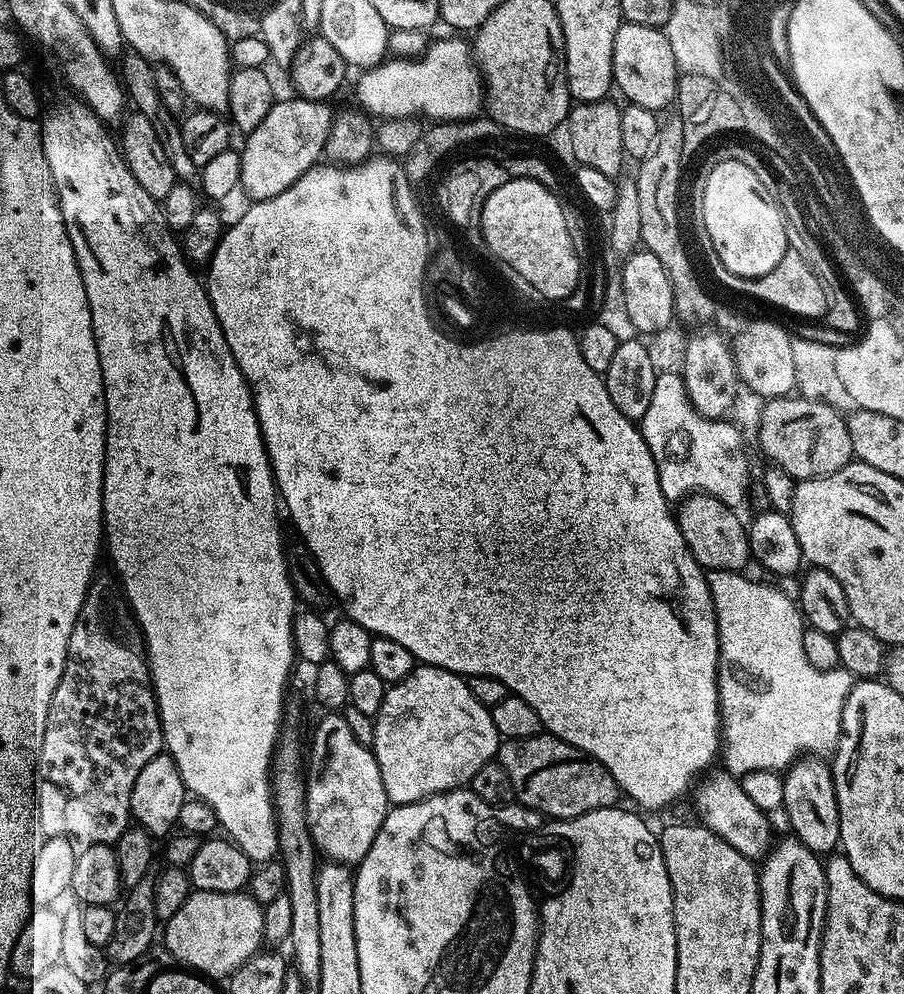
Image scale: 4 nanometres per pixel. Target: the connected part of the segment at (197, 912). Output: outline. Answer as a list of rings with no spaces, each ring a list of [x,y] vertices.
[[[193,891],[186,898],[184,905],[166,921],[162,928],[162,944],[172,953],[173,961],[182,963],[189,969],[208,978],[224,976],[227,972],[239,973],[240,967],[256,952],[261,951],[265,943],[263,930],[264,909],[247,891],[239,892],[201,892]]]

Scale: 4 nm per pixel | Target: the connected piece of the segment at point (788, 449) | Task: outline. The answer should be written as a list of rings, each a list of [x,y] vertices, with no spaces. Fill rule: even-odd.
[[[799,394],[765,399],[764,408],[761,410],[760,428],[755,439],[760,442],[760,448],[764,451],[765,458],[769,460],[767,463],[792,476],[796,482],[829,476],[842,470],[842,466],[853,463],[854,460],[849,421],[823,399],[808,400]]]

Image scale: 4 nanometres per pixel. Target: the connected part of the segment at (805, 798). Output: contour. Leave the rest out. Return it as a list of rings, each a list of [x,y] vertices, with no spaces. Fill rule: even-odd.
[[[801,758],[783,773],[784,802],[782,812],[788,815],[791,835],[801,840],[811,852],[832,854],[840,843],[840,811],[832,769],[820,758]]]

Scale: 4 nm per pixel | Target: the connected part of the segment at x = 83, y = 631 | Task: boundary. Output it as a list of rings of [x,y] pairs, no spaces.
[[[101,578],[93,579],[82,610],[74,622],[74,630],[70,634],[66,662],[62,670],[62,678],[58,682],[58,690],[54,690],[54,698],[50,702],[50,714],[46,714],[46,734],[42,738],[40,753],[36,755],[36,783],[34,785],[34,824],[45,833],[45,837],[64,836],[81,845],[106,844],[115,845],[118,837],[130,827],[132,807],[130,794],[134,790],[134,782],[138,782],[138,774],[142,774],[142,766],[150,762],[150,758],[161,755],[164,748],[164,731],[160,725],[160,711],[156,709],[156,694],[152,691],[152,673],[148,671],[148,658],[140,629],[127,605],[122,602],[122,596],[115,587],[108,588],[108,584]]]

